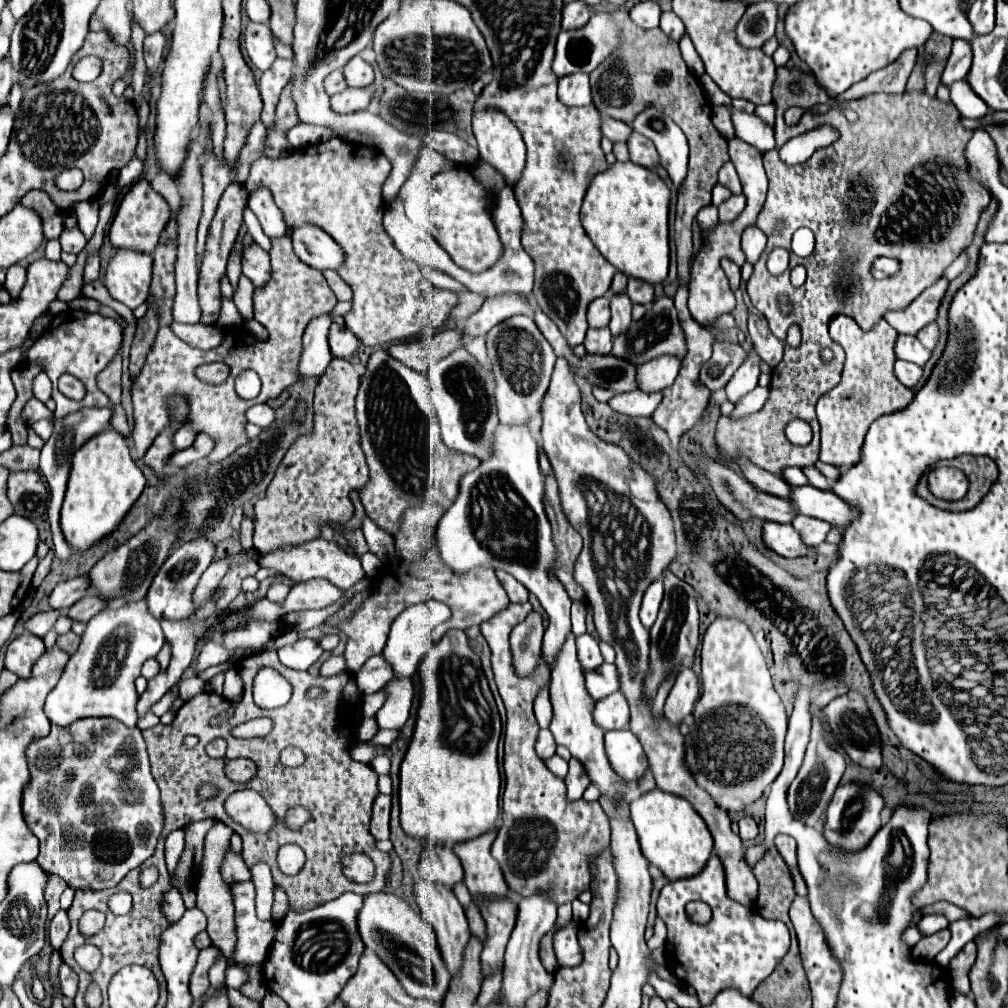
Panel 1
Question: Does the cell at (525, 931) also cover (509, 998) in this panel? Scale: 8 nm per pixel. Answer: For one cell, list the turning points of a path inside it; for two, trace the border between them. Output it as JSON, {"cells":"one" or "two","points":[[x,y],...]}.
{"cells":"one","points":[[524,949]]}

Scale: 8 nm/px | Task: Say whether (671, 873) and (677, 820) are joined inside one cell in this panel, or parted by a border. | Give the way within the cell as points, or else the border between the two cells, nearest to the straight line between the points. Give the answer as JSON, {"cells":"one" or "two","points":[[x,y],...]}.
{"cells":"one","points":[[682,856]]}

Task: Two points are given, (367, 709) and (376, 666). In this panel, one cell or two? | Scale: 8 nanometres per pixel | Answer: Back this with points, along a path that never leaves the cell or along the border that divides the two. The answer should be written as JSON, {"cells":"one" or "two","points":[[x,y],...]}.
{"cells":"two","points":[[363,697],[372,695],[374,694],[374,692],[377,692],[378,690],[381,690],[384,687]]}

